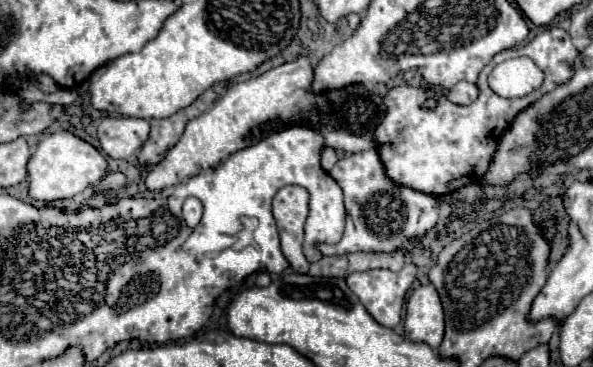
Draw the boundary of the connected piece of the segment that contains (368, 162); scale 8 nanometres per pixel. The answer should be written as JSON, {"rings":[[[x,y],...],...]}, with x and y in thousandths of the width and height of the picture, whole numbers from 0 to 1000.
{"rings":[[[634,409],[587,420],[583,431],[573,431],[567,452],[556,463],[556,480],[570,496],[570,507],[580,523],[580,556],[583,556],[583,621],[580,643],[563,670],[540,662],[536,681],[546,698],[570,698],[587,687],[668,687],[668,681],[688,681],[695,692],[695,714],[702,725],[718,725],[725,714],[722,681],[702,681],[698,654],[715,632],[718,621],[732,621],[732,610],[722,610],[725,594],[715,589],[715,572],[732,572],[739,583],[739,550],[725,529],[695,518],[688,507],[668,501],[651,480],[648,447]]]}

